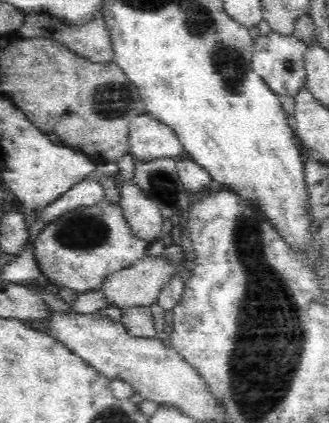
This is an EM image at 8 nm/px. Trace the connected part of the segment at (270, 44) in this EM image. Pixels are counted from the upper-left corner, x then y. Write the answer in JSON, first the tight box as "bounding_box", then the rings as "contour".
{"bounding_box":[251,31,309,97],"contour":[[[270,31],[268,35],[260,35],[252,47],[251,64],[253,71],[275,94],[294,97],[306,82],[306,58],[309,42],[292,35],[283,35]]]}

